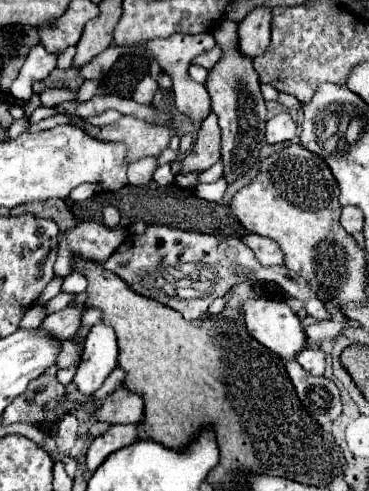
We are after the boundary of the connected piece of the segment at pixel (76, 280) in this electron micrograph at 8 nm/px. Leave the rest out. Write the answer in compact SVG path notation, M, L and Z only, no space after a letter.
M68 274L66 278L64 278L64 282L62 282L62 288L64 288L64 292L66 294L80 294L80 292L84 292L86 290L86 278L82 276L82 274Z

